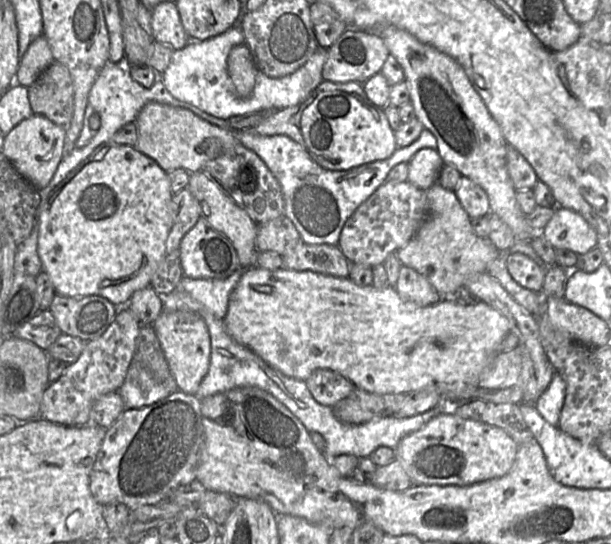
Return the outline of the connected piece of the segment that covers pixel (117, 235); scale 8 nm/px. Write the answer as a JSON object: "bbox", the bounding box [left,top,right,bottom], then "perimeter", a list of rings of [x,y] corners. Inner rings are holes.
{"bbox":[38,143,173,305],"perimeter":[[[105,143],[84,161],[82,161],[66,178],[60,182],[50,194],[46,204],[42,204],[39,212],[38,255],[45,271],[58,295],[81,298],[85,296],[101,296],[114,305],[127,303],[135,292],[151,285],[151,281],[160,268],[166,251],[166,241],[173,225],[173,192],[166,171],[156,161],[138,151],[135,147]]]}

